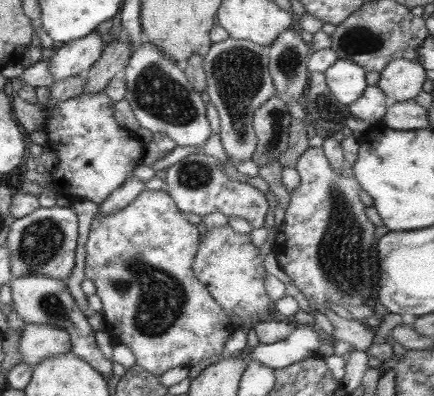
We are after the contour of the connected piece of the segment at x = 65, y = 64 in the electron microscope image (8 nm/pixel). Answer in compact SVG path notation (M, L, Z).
M98 30L91 31L80 39L66 42L49 60L55 81L87 71L102 55L104 48L102 36Z

